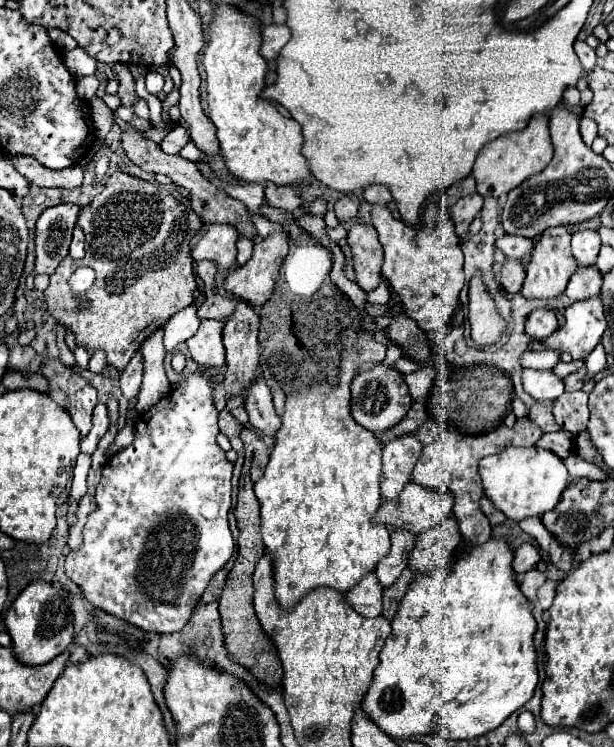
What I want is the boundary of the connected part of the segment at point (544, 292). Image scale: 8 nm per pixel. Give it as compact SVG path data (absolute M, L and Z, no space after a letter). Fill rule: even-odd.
M553 227L551 231L545 231L543 237L537 241L533 249L533 261L527 267L527 277L521 289L521 295L527 299L555 299L565 293L565 287L571 279L571 275L577 271L575 257L571 253L571 229L567 227Z

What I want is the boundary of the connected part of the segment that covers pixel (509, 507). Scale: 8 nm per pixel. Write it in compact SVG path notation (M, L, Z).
M507 447L497 455L483 457L479 461L479 477L483 481L485 497L489 497L493 507L513 521L539 517L551 511L569 483L563 461L557 455L551 455L551 451L543 451L539 447Z

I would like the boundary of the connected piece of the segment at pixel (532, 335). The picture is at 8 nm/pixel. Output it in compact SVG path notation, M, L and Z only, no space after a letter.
M537 309L527 317L525 335L529 339L545 339L557 327L557 313L553 309Z

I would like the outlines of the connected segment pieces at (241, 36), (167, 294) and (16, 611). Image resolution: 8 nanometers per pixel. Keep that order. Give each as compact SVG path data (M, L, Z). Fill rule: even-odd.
M217 5L211 21L211 37L203 49L203 65L207 71L207 117L217 127L217 139L227 171L249 183L275 183L277 187L309 181L311 169L301 153L301 125L279 113L259 97L265 87L267 63L259 55L261 35L259 21L241 13L233 5Z
M113 171L105 183L105 189L81 209L81 229L85 233L85 257L75 261L67 257L51 275L51 283L45 289L47 311L61 321L73 335L75 343L85 347L89 355L97 349L105 351L107 365L125 369L143 341L161 329L177 311L193 303L193 289L197 279L193 275L193 263L187 259L189 239L199 231L201 219L187 207L171 207L171 193L161 185L153 185L123 171ZM77 267L91 267L95 271L95 283L87 293L73 293L69 289L69 275Z
M33 581L29 583L21 595L15 599L15 603L9 607L7 615L5 615L5 629L13 641L11 649L15 653L17 659L21 659L23 665L43 665L51 659L55 659L57 655L61 655L69 643L73 641L75 633L73 633L73 613L71 613L71 607L69 607L69 593L61 591L57 595L57 589L51 585L51 583L45 583L45 581Z

